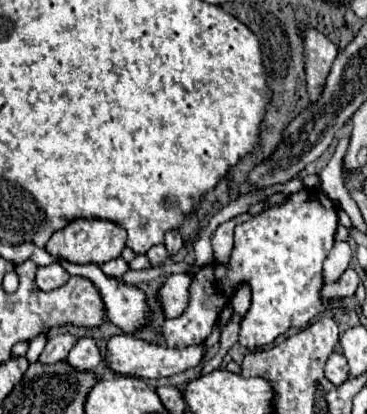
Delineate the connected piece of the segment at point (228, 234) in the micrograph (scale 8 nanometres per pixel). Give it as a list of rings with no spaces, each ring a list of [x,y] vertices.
[[[238,216],[238,218],[232,218],[224,224],[220,224],[212,236],[212,248],[214,248],[214,258],[216,260],[228,260],[228,252],[232,252],[232,244],[234,244],[234,226],[238,222],[248,220],[250,216]]]

